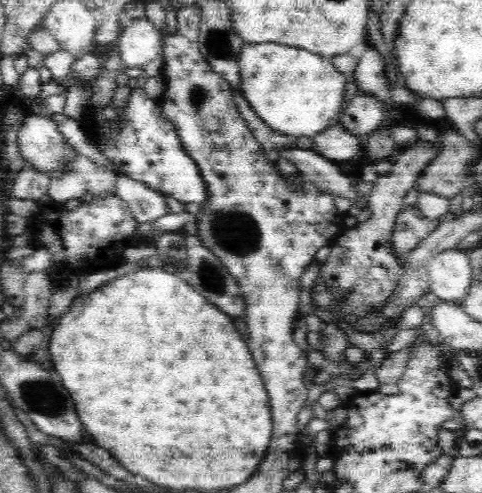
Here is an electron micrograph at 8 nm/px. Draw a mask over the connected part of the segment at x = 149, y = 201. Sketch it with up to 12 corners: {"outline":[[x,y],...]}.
{"outline":[[118,176],[115,194],[137,222],[170,212],[162,193]]}

